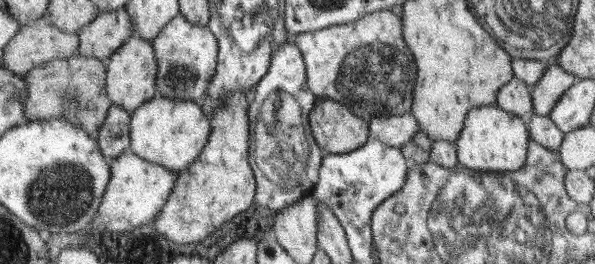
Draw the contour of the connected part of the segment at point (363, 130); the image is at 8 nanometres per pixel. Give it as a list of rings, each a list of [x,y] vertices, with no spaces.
[[[318,101],[310,116],[311,131],[329,154],[352,152],[371,139],[371,126],[338,101]]]

